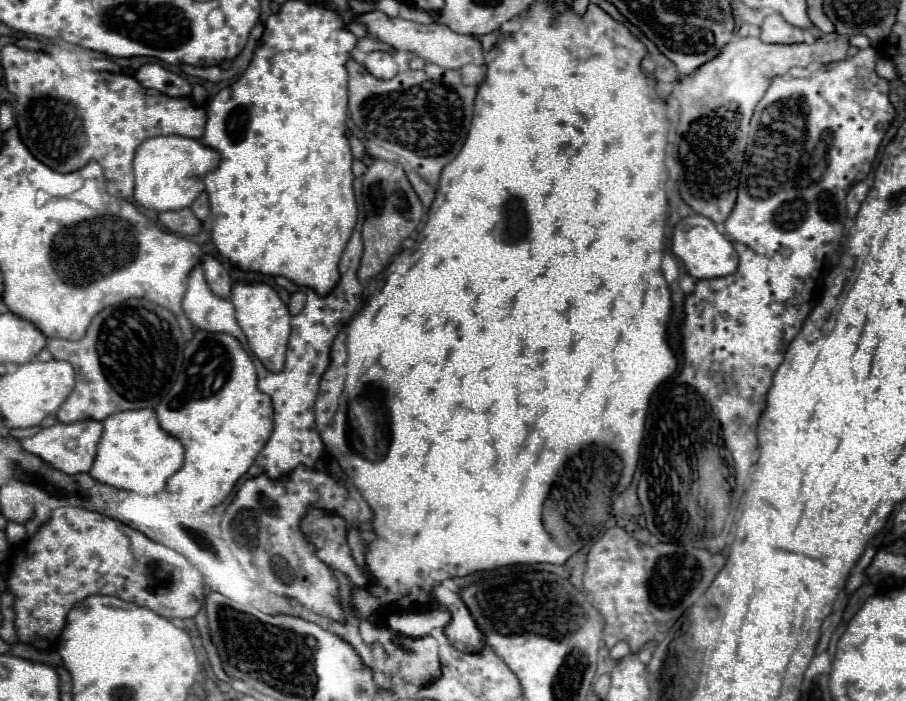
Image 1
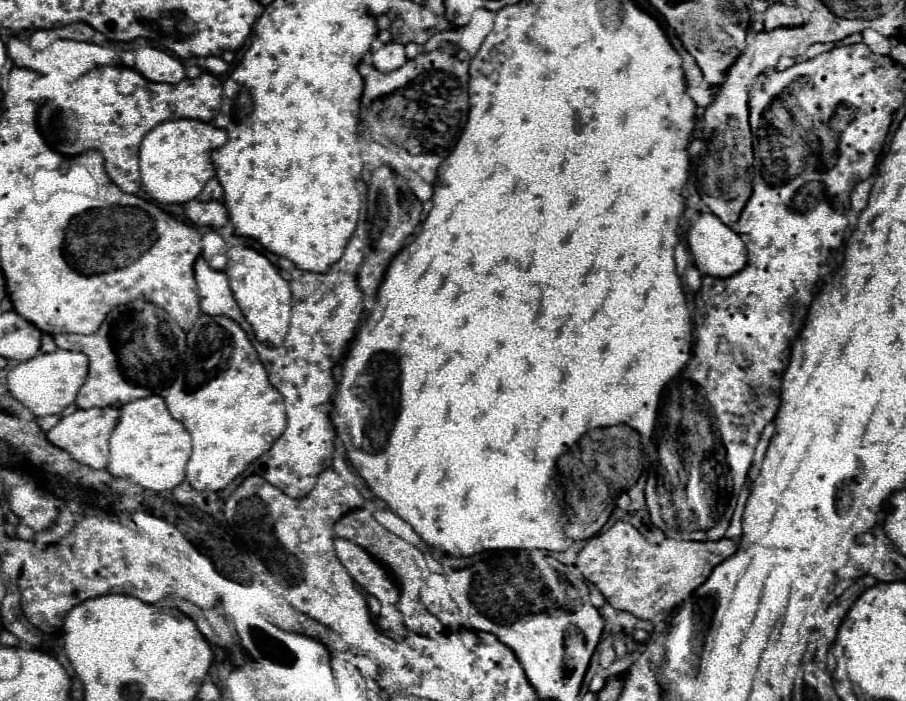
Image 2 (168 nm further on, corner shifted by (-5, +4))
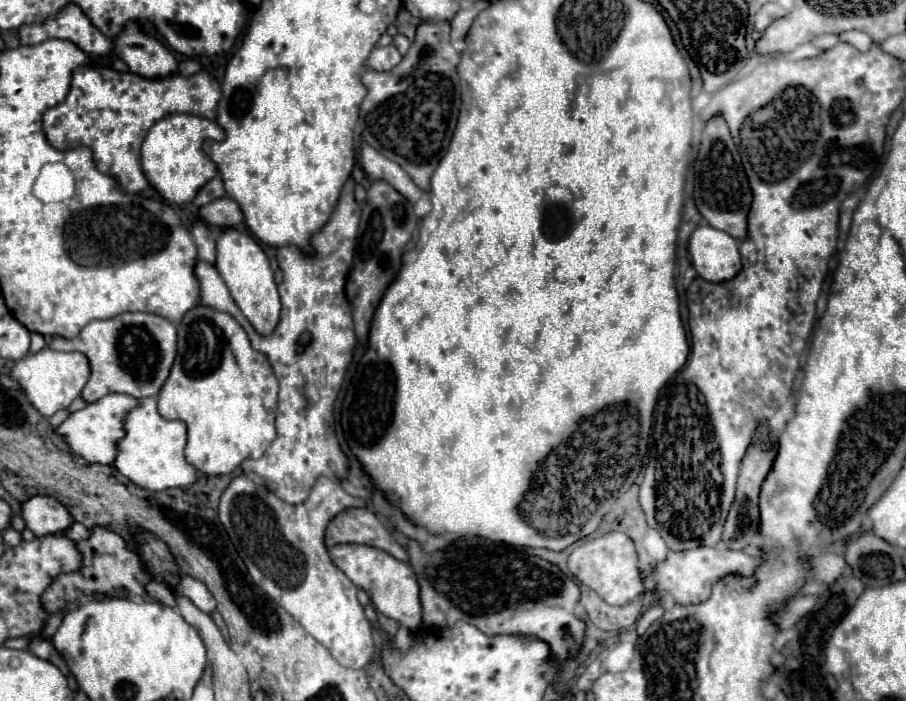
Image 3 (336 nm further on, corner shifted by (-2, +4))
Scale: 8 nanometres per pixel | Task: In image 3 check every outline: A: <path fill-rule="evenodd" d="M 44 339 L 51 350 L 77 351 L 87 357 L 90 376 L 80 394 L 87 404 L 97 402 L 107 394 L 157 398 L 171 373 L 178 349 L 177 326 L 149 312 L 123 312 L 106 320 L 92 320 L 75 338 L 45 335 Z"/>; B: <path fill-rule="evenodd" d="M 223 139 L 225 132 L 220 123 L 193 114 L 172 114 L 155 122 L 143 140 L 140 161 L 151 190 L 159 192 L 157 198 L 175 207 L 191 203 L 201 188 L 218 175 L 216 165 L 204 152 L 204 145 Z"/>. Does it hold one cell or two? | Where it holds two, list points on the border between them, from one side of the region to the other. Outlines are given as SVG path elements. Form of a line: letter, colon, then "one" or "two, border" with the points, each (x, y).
A: one
B: one

